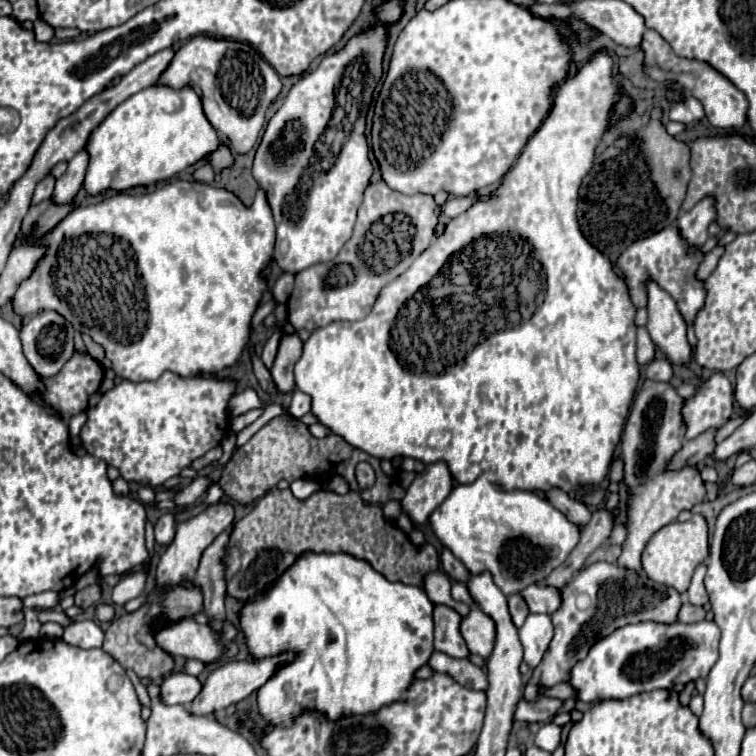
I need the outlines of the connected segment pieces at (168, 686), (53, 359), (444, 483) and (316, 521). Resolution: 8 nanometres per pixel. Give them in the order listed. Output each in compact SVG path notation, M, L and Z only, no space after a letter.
M173 672L163 680L161 696L165 704L189 706L197 698L197 692L201 692L201 688L203 684L197 680L197 676L185 672Z
M43 310L21 328L21 344L23 344L23 352L29 360L29 364L33 366L33 370L41 378L51 378L57 372L61 372L65 362L69 362L73 352L75 352L75 348L73 348L73 326L63 316L59 316L57 312Z
M429 464L421 474L417 474L413 484L409 486L405 498L401 500L401 508L415 526L423 526L427 524L431 512L449 496L451 490L453 478L447 464Z
M275 488L259 498L247 516L231 528L223 556L227 596L241 604L265 596L279 576L307 552L345 552L357 560L369 562L391 582L403 580L401 574L405 574L405 584L419 586L423 586L423 576L427 572L439 570L439 552L435 546L425 544L423 548L415 548L409 538L395 528L395 524L383 518L381 506L365 504L359 492L349 490L345 496L339 496L335 492L319 490L307 500L297 500L291 490Z

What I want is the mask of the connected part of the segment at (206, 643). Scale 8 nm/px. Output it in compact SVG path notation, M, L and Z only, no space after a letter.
M191 618L161 628L155 640L163 650L173 656L193 658L205 664L217 662L225 654L225 642L221 634L207 624L197 624Z

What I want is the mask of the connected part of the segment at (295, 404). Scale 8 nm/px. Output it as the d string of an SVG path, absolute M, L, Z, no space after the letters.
M295 390L293 392L293 398L291 398L291 404L289 404L289 412L291 416L303 416L311 410L311 398L301 392L301 390Z

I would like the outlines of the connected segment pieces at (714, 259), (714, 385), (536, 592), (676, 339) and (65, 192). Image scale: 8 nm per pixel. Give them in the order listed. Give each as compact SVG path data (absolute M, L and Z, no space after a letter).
M715 246L711 252L707 252L707 254L703 256L701 264L699 264L699 270L697 270L695 278L697 278L697 280L705 280L705 278L715 270L721 254L723 254L723 248L721 248L721 246Z
M715 372L691 398L685 400L681 408L681 416L687 426L685 438L691 440L709 428L725 426L733 414L733 402L735 390L731 382L721 372Z
M531 584L529 588L523 588L519 592L523 596L523 600L527 602L529 610L531 612L545 612L545 614L551 614L559 608L561 604L561 596L559 596L559 590L551 588L551 586L537 586L537 584Z
M649 280L645 290L649 312L647 330L653 342L667 354L669 362L685 364L691 358L693 350L687 342L687 326L677 308L677 302L655 280Z
M87 150L77 152L75 158L69 162L67 172L55 184L55 192L53 192L55 202L69 202L71 198L75 198L75 194L83 186L87 164L89 164L89 152Z

